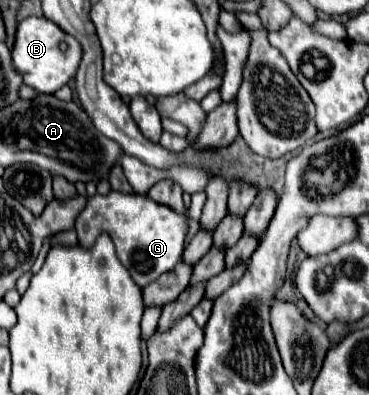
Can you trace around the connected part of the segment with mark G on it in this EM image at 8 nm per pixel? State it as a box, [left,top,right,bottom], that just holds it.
[75,191,187,287]

